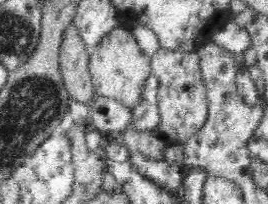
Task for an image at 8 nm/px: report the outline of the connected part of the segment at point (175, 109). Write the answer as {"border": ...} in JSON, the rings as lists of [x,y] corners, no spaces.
{"border":[[[160,47],[151,56],[151,74],[159,80],[158,108],[161,121],[158,128],[142,133],[125,134],[116,133],[116,141],[128,150],[134,149],[149,159],[165,161],[163,149],[173,145],[179,139],[187,139],[189,135],[197,133],[203,127],[207,119],[207,100],[205,100],[206,88],[201,79],[199,64],[197,64],[195,52],[181,50],[167,50]]]}

